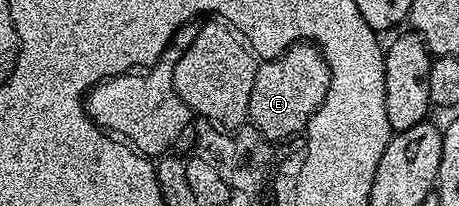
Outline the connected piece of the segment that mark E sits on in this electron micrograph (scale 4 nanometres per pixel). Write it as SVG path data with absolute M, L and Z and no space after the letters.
M299 35L292 38L286 51L274 58L273 63L256 73L251 87L251 112L255 112L255 120L259 120L259 128L263 132L271 132L271 136L307 136L305 130L313 114L320 110L327 99L327 91L332 84L331 55L323 48L322 38L312 35Z

